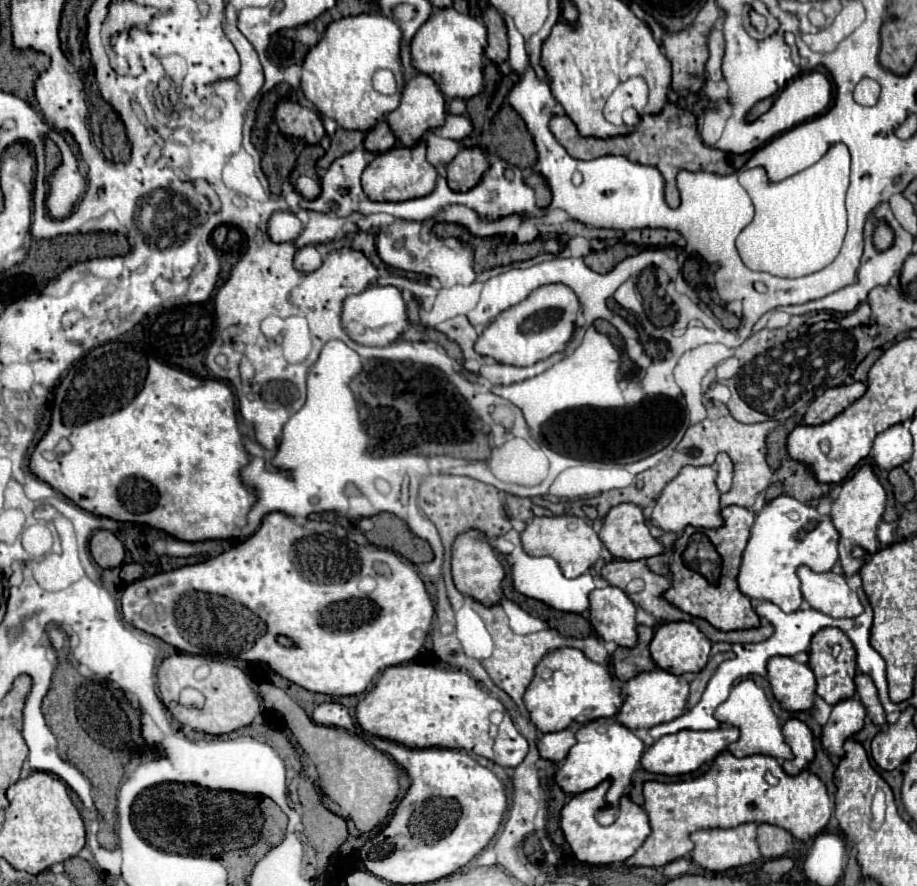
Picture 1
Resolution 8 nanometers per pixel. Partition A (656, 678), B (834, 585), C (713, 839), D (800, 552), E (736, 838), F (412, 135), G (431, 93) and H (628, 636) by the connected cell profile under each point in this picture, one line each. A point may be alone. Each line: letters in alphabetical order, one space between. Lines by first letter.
A
B
C E
D
F G
H

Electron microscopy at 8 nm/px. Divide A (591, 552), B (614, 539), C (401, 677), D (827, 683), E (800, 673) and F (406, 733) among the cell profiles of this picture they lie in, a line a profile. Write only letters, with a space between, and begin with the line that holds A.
A
B
C F
D
E

